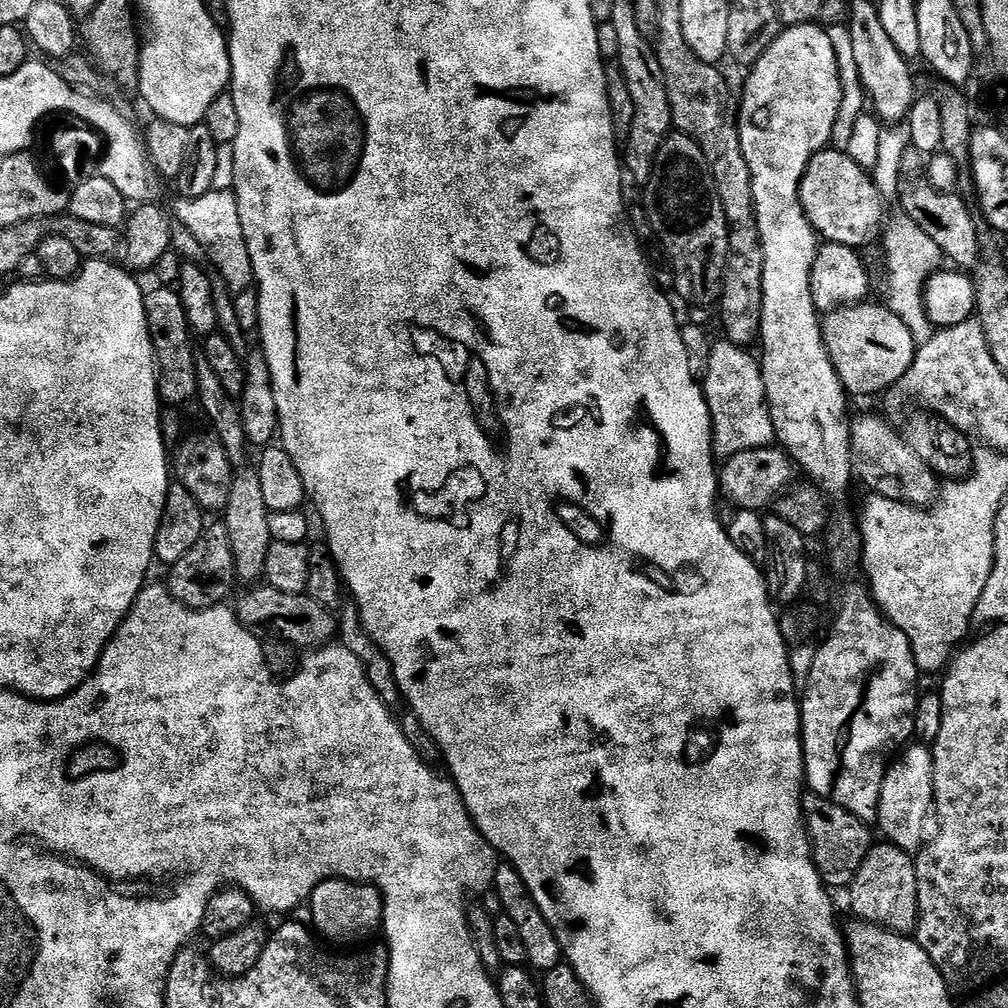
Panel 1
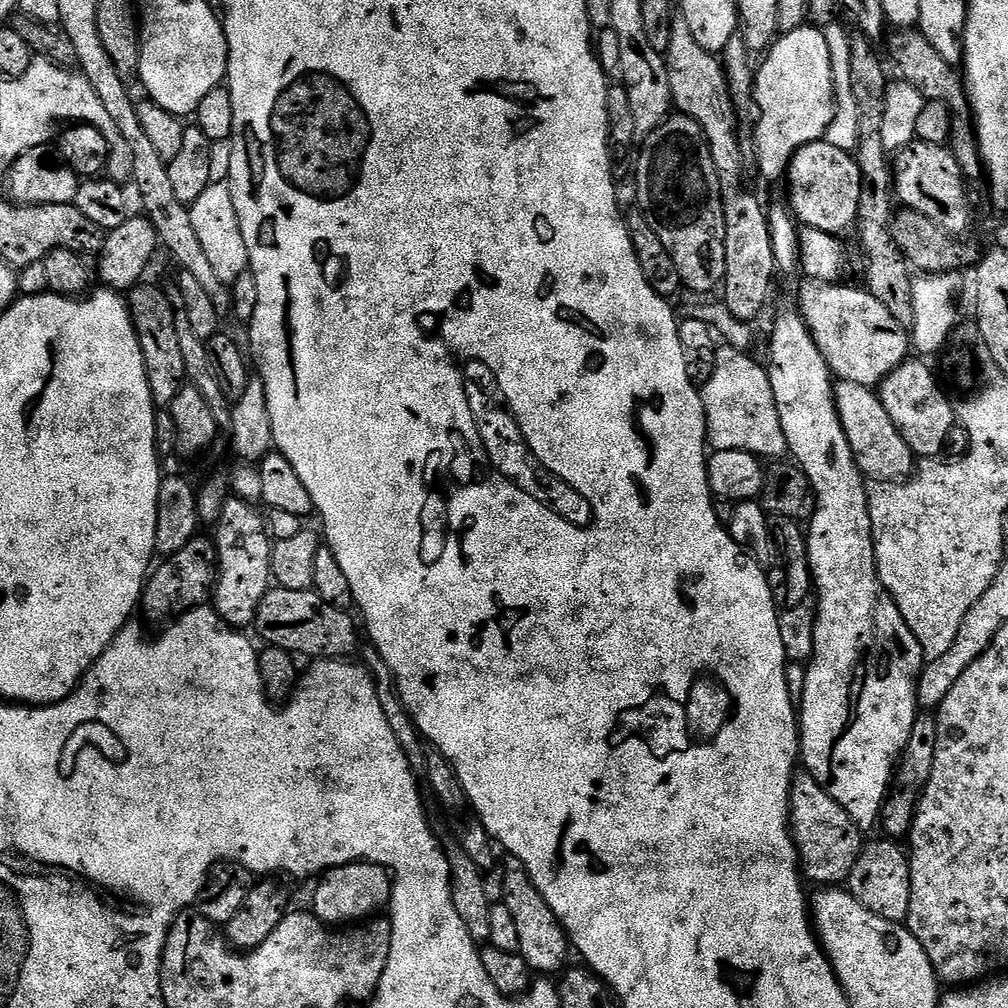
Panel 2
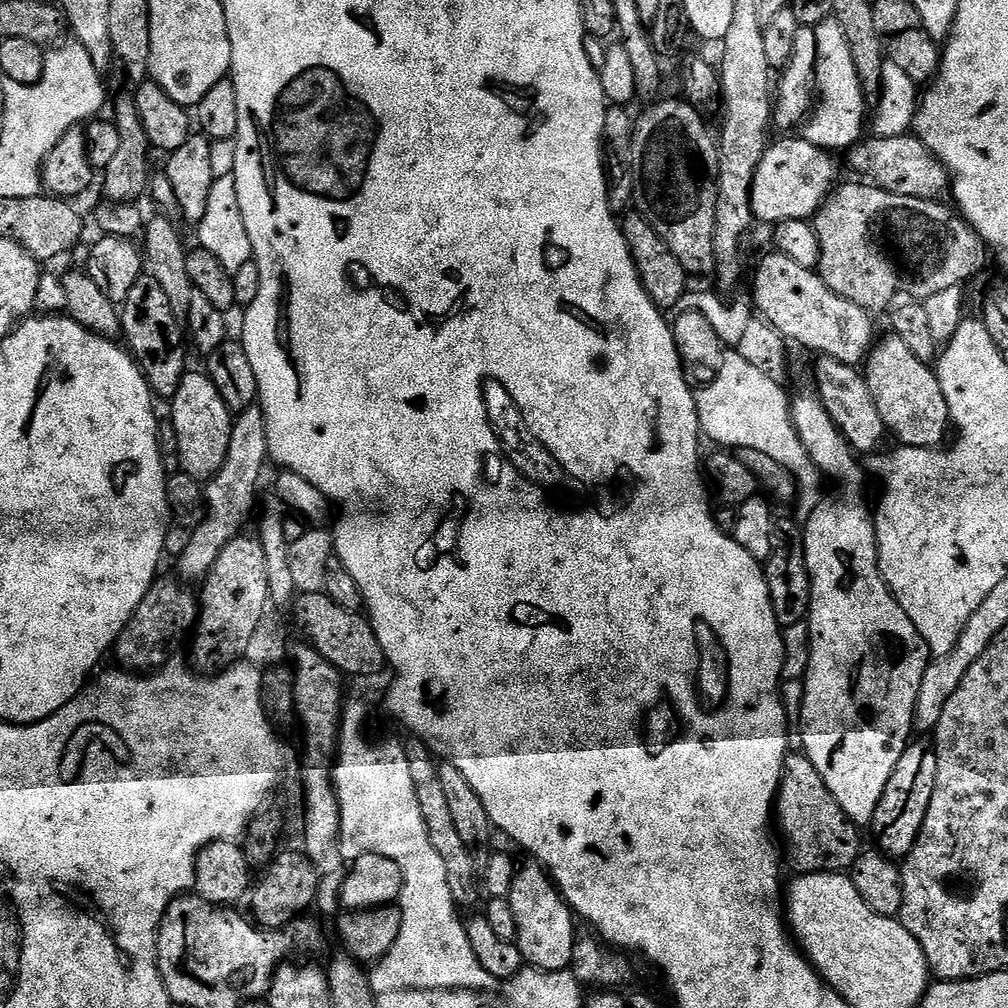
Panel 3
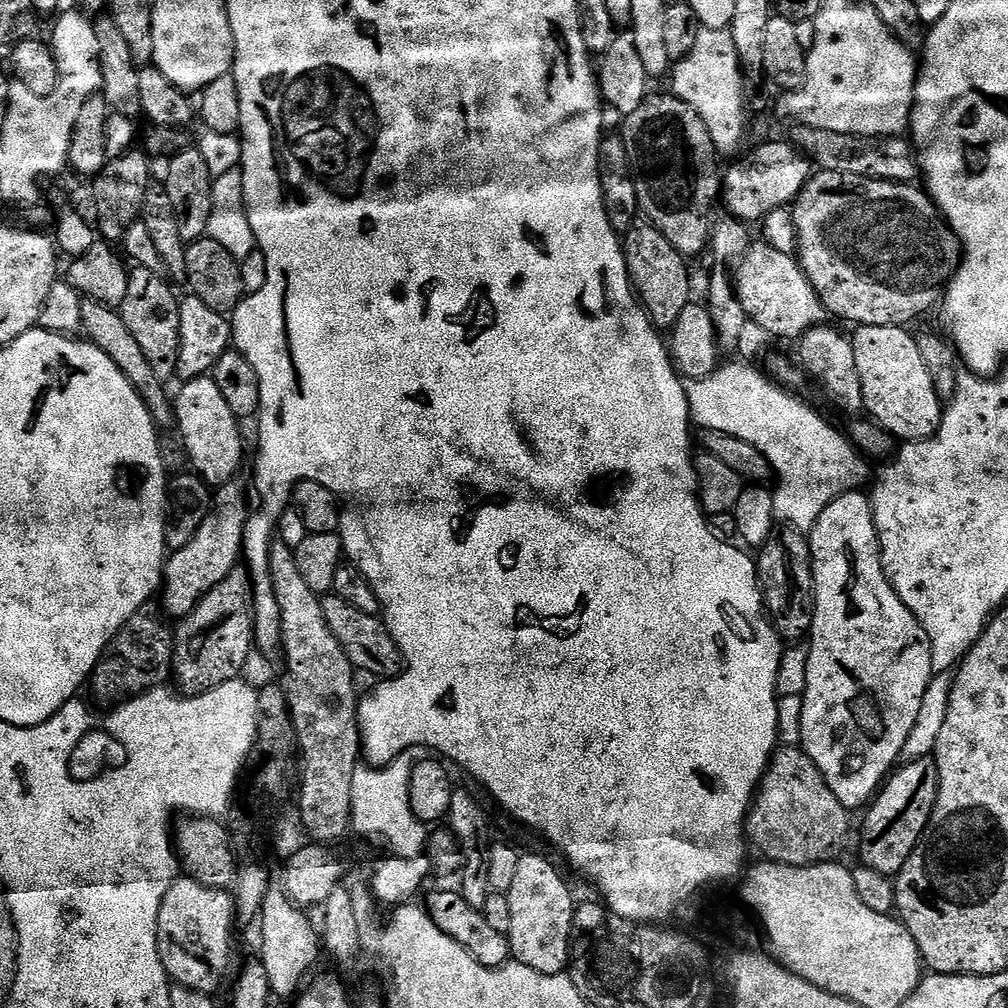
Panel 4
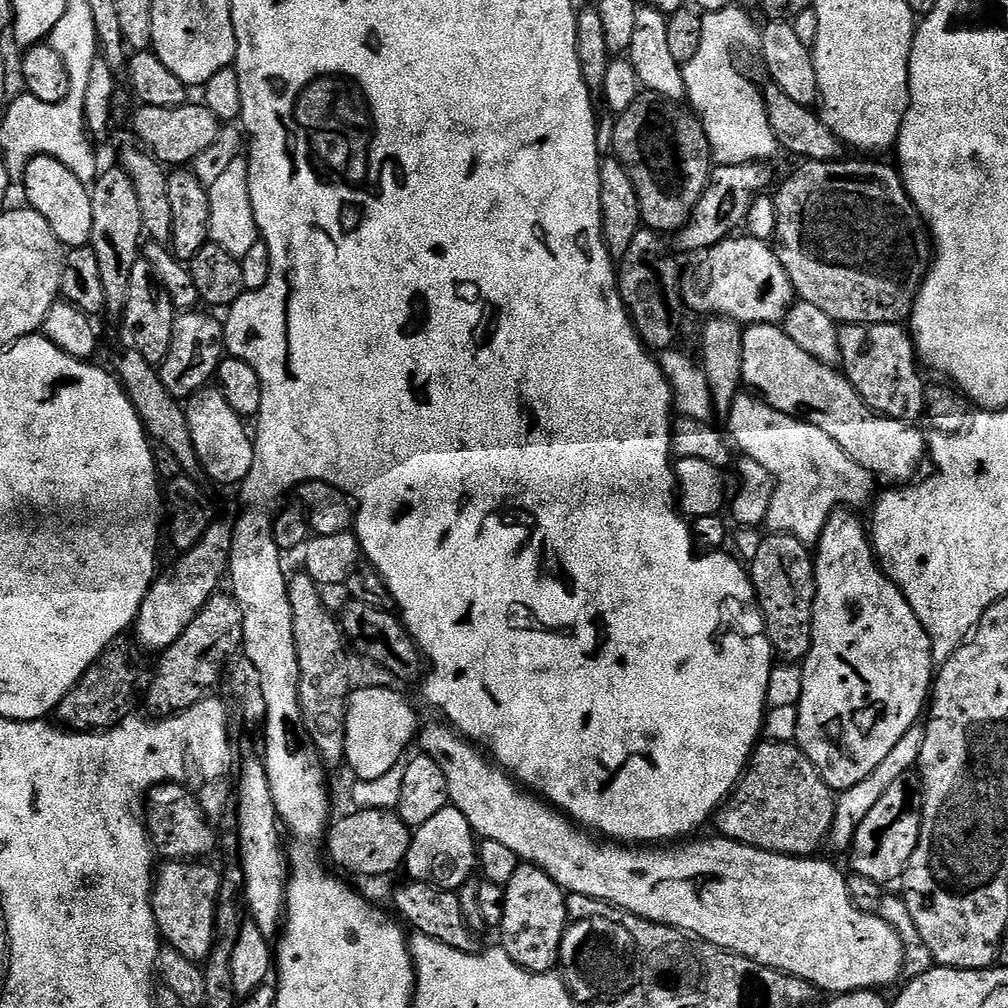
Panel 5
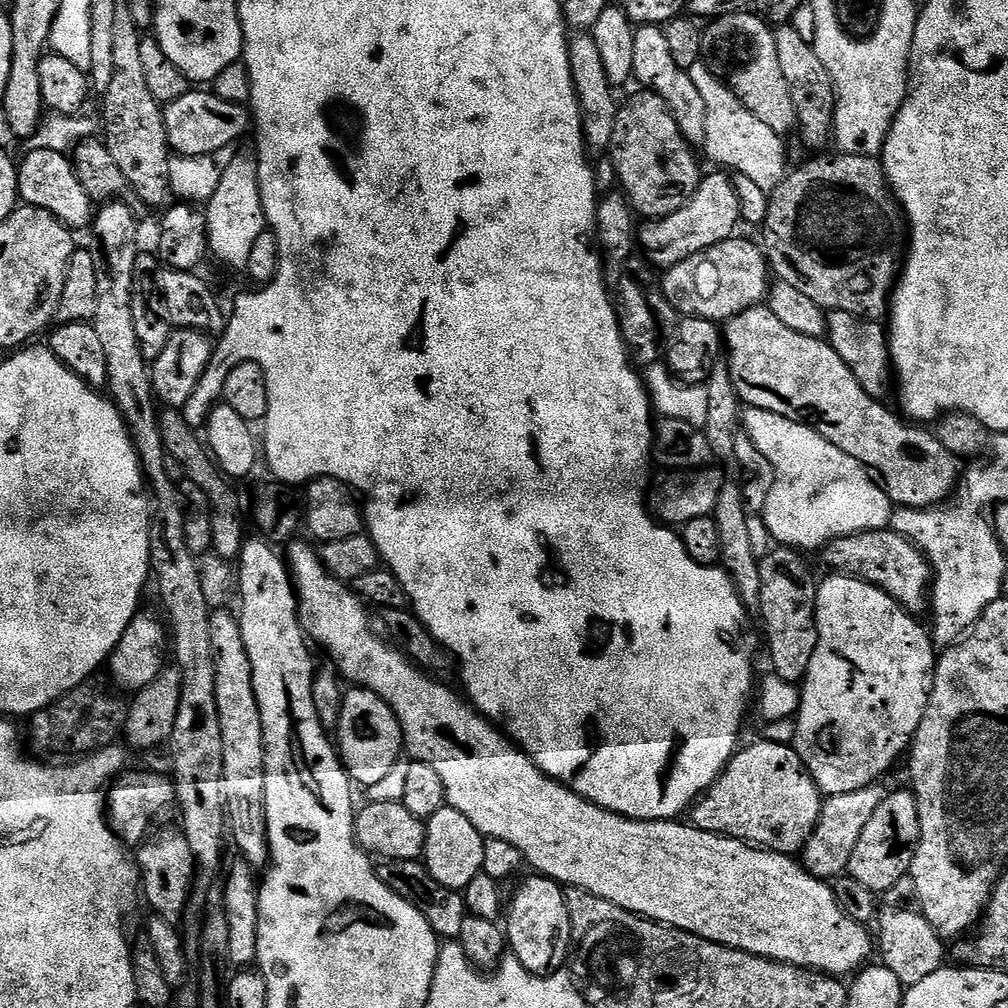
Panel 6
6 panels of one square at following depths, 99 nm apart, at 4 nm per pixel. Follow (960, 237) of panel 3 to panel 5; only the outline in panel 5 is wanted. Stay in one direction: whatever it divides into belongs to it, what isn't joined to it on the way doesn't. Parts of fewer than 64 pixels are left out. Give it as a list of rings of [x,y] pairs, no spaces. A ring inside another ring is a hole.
[[[841,158],[838,160],[809,160],[807,162],[801,163],[801,168],[781,186],[777,192],[774,192],[774,199],[776,203],[777,212],[777,228],[774,237],[774,251],[776,257],[782,262],[782,266],[786,270],[786,274],[790,278],[792,283],[793,293],[799,299],[808,300],[814,306],[818,306],[818,310],[826,310],[826,314],[831,318],[831,320],[837,321],[840,324],[904,324],[905,321],[911,317],[912,306],[916,302],[916,296],[920,293],[920,287],[924,284],[924,277],[928,275],[929,267],[934,259],[934,245],[930,239],[930,233],[924,223],[924,217],[920,215],[920,211],[916,209],[916,203],[913,202],[911,198],[908,197],[908,191],[904,185],[904,179],[901,178],[899,171],[895,167],[892,168],[888,164],[875,164],[875,159],[864,158],[868,160],[848,160],[849,158]]]

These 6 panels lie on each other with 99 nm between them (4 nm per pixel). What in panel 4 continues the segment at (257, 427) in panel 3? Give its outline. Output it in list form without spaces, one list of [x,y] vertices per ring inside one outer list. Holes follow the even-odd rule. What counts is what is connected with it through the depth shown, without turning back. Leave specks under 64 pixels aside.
[[[238,483],[225,484],[215,493],[214,503],[204,517],[202,526],[198,526],[194,538],[190,538],[190,542],[182,546],[182,550],[172,552],[167,557],[162,596],[164,592],[165,610],[175,618],[189,616],[200,599],[214,590],[214,586],[218,586],[218,582],[222,582],[222,578],[229,576],[232,569],[237,567],[244,540],[244,523],[250,511],[249,505],[244,505],[244,488]]]

